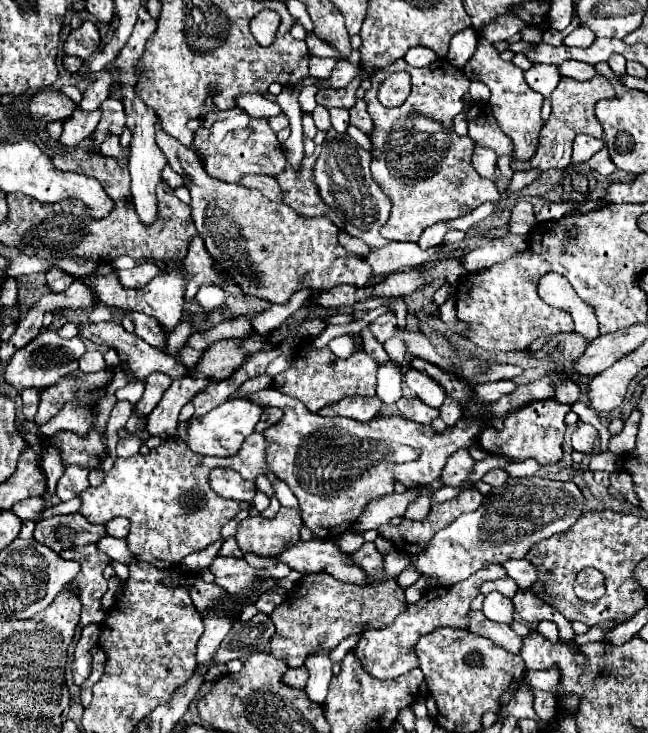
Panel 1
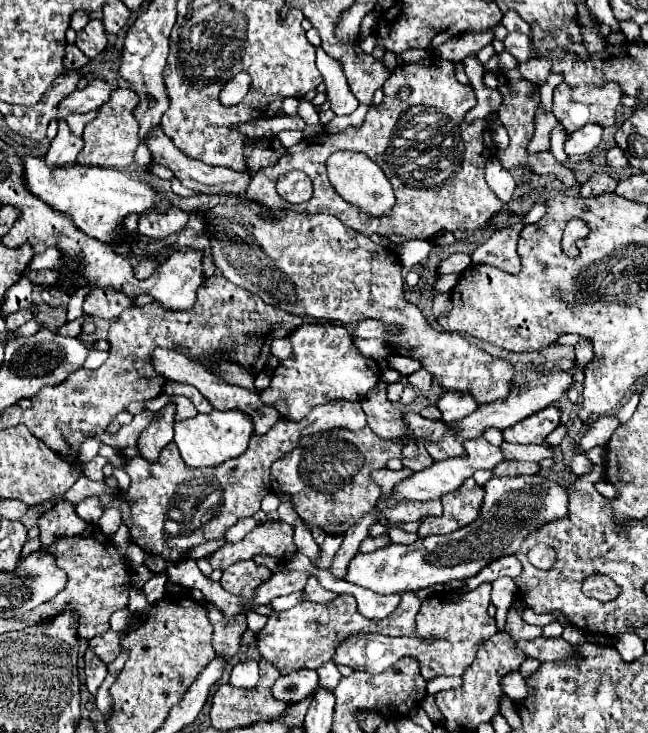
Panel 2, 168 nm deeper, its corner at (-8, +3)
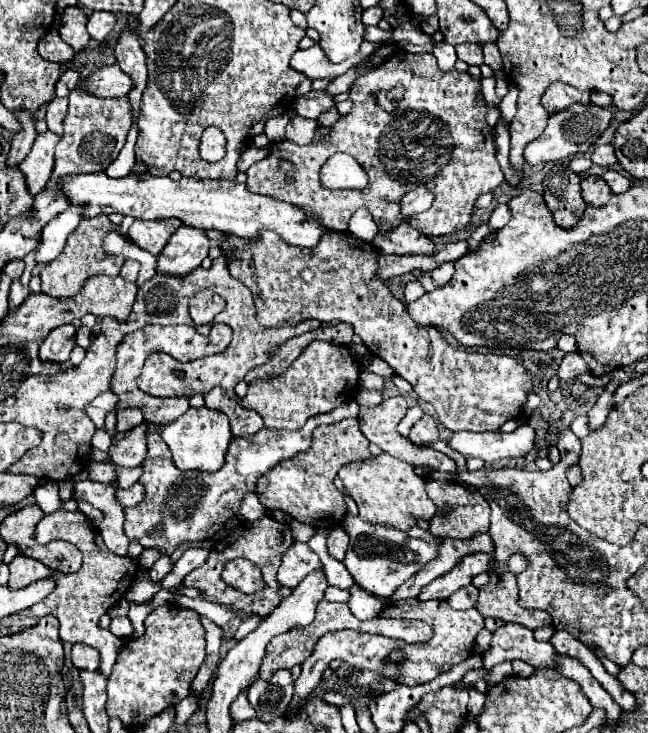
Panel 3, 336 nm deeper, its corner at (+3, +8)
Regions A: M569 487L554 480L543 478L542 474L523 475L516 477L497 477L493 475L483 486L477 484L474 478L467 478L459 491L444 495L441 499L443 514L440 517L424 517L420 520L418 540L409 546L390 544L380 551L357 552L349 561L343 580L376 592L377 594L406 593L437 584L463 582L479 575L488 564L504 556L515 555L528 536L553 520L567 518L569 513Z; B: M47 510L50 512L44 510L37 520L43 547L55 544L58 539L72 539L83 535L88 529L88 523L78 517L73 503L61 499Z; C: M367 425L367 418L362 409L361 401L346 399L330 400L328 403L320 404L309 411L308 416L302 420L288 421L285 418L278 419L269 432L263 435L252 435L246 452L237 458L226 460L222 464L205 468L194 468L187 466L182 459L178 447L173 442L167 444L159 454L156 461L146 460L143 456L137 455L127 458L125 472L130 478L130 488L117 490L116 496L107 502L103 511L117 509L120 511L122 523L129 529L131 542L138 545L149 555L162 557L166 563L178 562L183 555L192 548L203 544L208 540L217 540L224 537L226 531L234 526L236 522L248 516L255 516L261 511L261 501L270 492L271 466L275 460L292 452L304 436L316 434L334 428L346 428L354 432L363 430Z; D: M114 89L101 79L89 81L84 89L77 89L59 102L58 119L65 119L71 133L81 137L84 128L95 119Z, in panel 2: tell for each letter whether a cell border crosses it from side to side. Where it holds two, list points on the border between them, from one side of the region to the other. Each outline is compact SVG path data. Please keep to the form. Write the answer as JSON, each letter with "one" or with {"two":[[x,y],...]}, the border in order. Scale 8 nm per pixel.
{"A":{"two":[[483,486],[484,495],[477,516],[471,522],[447,533],[430,534],[419,539]]},"B":"one","C":"one","D":{"two":[[98,109],[90,109],[83,113],[72,113],[65,119]]}}

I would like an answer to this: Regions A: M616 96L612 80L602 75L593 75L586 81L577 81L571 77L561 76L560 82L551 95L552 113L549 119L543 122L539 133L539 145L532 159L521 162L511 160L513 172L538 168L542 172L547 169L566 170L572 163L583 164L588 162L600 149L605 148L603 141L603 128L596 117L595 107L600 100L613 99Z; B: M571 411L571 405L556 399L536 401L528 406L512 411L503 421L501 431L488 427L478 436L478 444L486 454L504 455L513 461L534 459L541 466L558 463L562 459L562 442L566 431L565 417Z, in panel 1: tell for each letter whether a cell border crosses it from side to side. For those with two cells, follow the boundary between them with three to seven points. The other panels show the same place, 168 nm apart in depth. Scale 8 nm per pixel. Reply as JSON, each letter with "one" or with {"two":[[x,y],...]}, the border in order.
{"A":{"two":[[602,138],[596,138],[583,133],[578,134],[571,144],[570,160],[572,162]]},"B":"one"}

